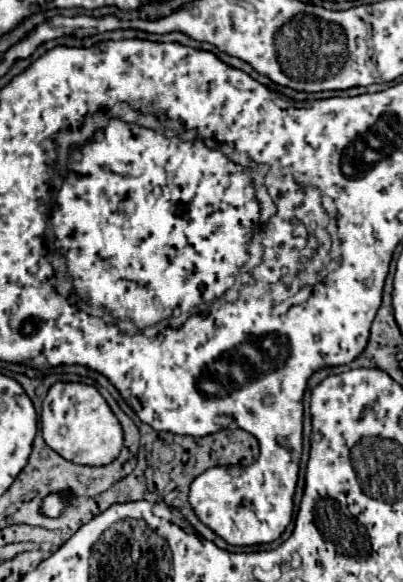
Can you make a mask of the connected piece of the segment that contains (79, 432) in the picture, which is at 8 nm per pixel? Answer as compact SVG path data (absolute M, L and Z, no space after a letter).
M58 382L48 390L48 396L42 402L40 426L44 442L60 454L64 460L84 466L106 466L118 458L124 436L122 426L112 414L106 400L94 386L88 384L72 384L72 382Z

